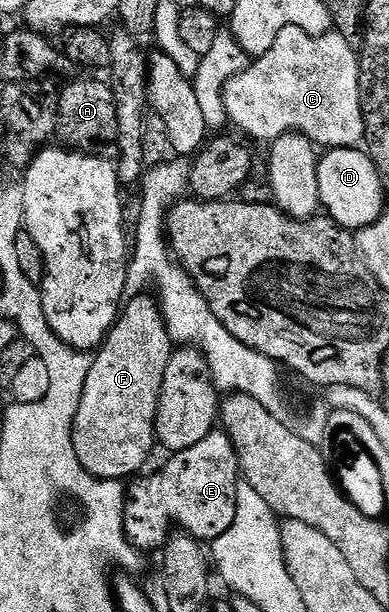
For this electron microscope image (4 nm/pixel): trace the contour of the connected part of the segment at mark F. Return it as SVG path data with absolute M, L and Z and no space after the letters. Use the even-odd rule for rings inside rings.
M134 295L125 302L118 320L106 334L105 341L93 354L94 362L88 371L86 390L74 420L74 446L80 463L94 477L102 481L122 481L141 474L147 468L146 460L156 449L156 411L162 394L164 371L168 371L170 354L176 348L166 330L159 302L150 295Z

